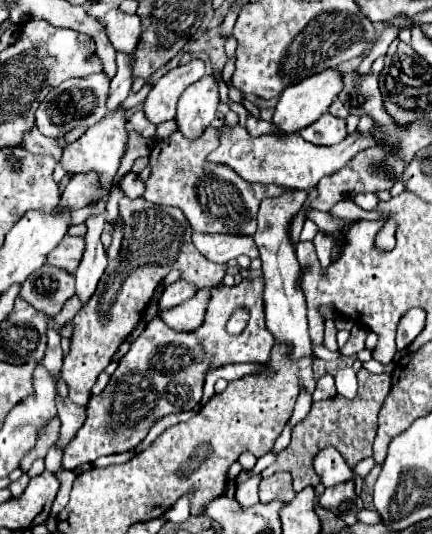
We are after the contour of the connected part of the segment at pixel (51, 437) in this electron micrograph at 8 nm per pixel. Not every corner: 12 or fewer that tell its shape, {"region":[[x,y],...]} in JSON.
{"region":[[54,417],[39,431],[35,449],[19,465],[29,471],[57,442],[61,425]]}

